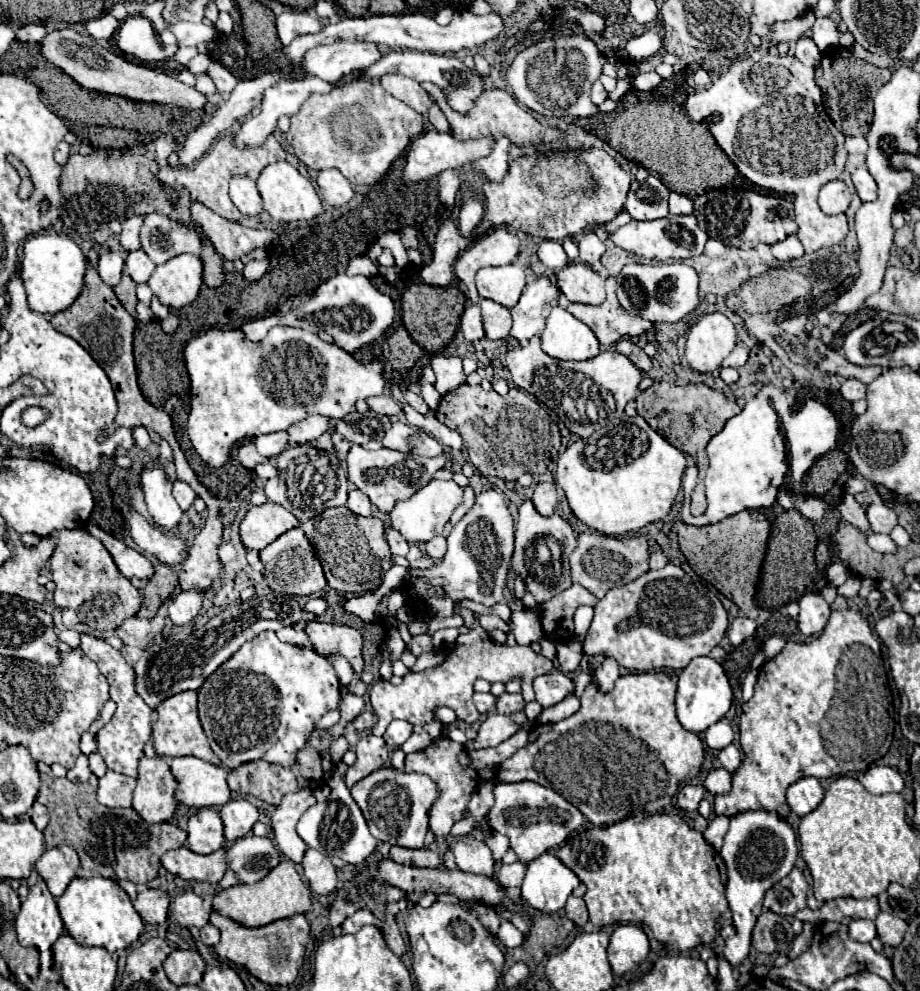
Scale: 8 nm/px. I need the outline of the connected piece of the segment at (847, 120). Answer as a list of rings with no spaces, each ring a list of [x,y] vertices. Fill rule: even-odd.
[[[834,49],[832,53],[826,53],[822,57],[820,67],[816,69],[816,81],[824,93],[824,105],[828,109],[828,115],[832,119],[832,123],[836,125],[836,129],[840,129],[840,133],[844,135],[866,135],[870,125],[872,125],[872,117],[874,117],[874,109],[872,109],[872,99],[876,95],[876,91],[892,77],[890,69],[880,69],[868,61],[856,59],[848,49]]]

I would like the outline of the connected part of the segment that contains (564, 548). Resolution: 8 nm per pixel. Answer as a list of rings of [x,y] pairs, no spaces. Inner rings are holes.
[[[524,501],[520,505],[516,521],[516,549],[510,567],[514,573],[522,577],[526,589],[534,595],[538,603],[552,599],[556,593],[562,593],[572,585],[568,557],[574,549],[576,549],[576,535],[568,521],[564,521],[560,515],[542,517],[534,509],[532,501]]]

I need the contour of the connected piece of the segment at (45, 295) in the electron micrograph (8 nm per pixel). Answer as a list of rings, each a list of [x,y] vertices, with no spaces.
[[[40,233],[28,237],[20,263],[20,277],[24,281],[32,311],[38,311],[42,315],[54,315],[58,311],[64,311],[82,291],[86,257],[80,247],[68,237],[60,237],[56,233]]]

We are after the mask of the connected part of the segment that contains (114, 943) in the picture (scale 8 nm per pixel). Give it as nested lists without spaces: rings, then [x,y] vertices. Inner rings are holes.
[[[92,877],[92,879],[72,879],[64,895],[55,898],[60,917],[66,931],[80,945],[98,945],[110,953],[130,947],[142,933],[144,923],[136,913],[126,891],[112,879]]]

